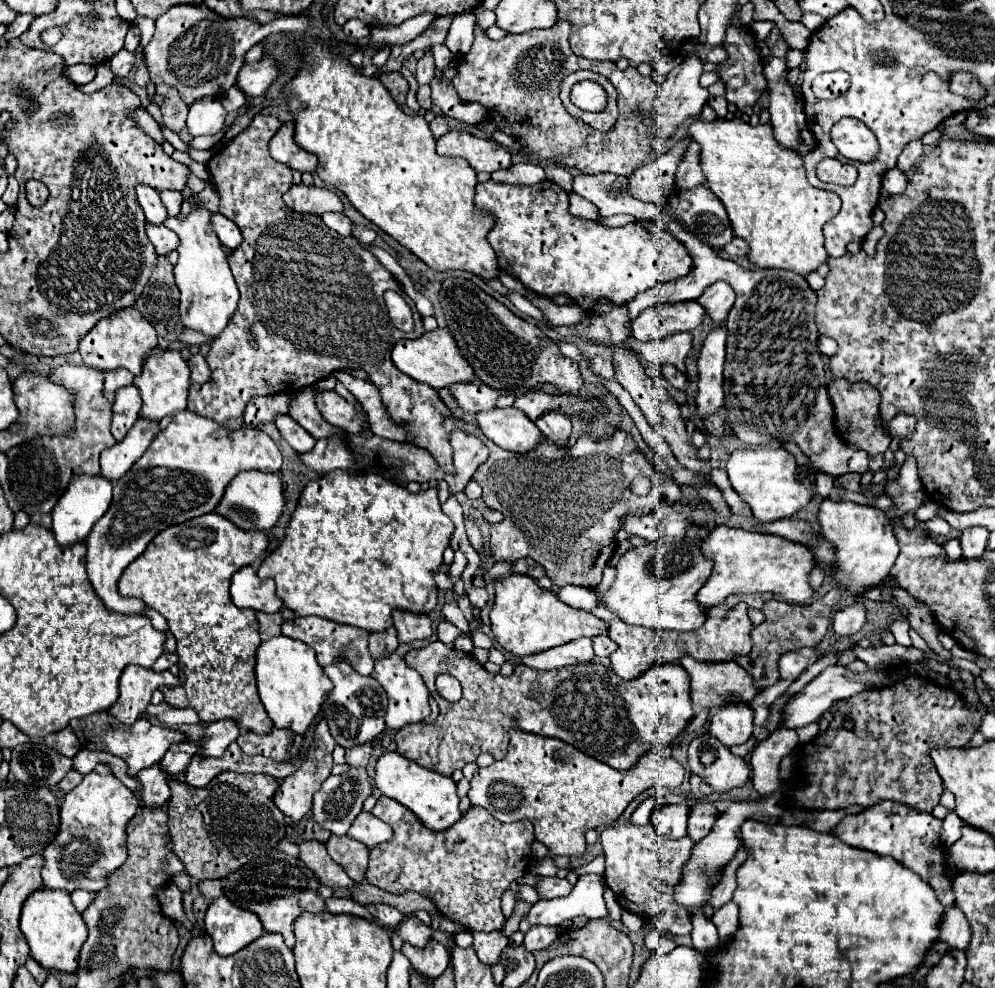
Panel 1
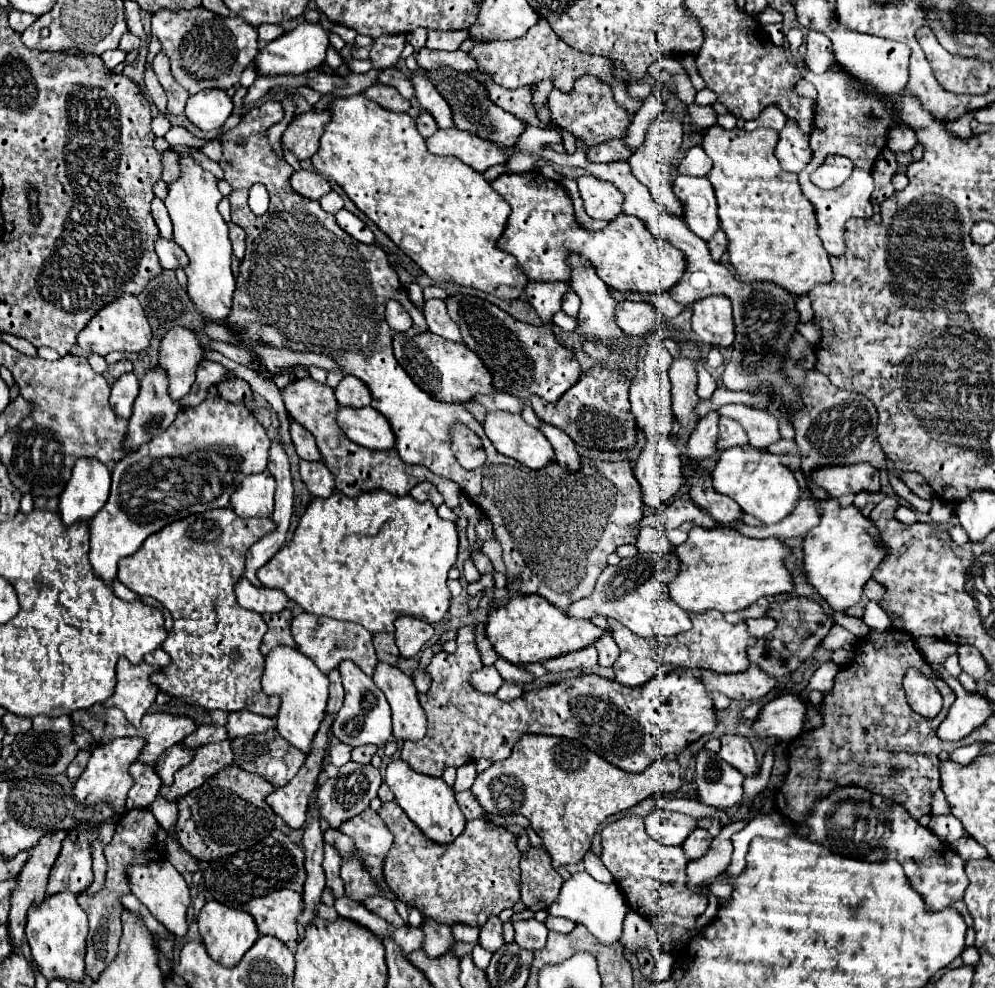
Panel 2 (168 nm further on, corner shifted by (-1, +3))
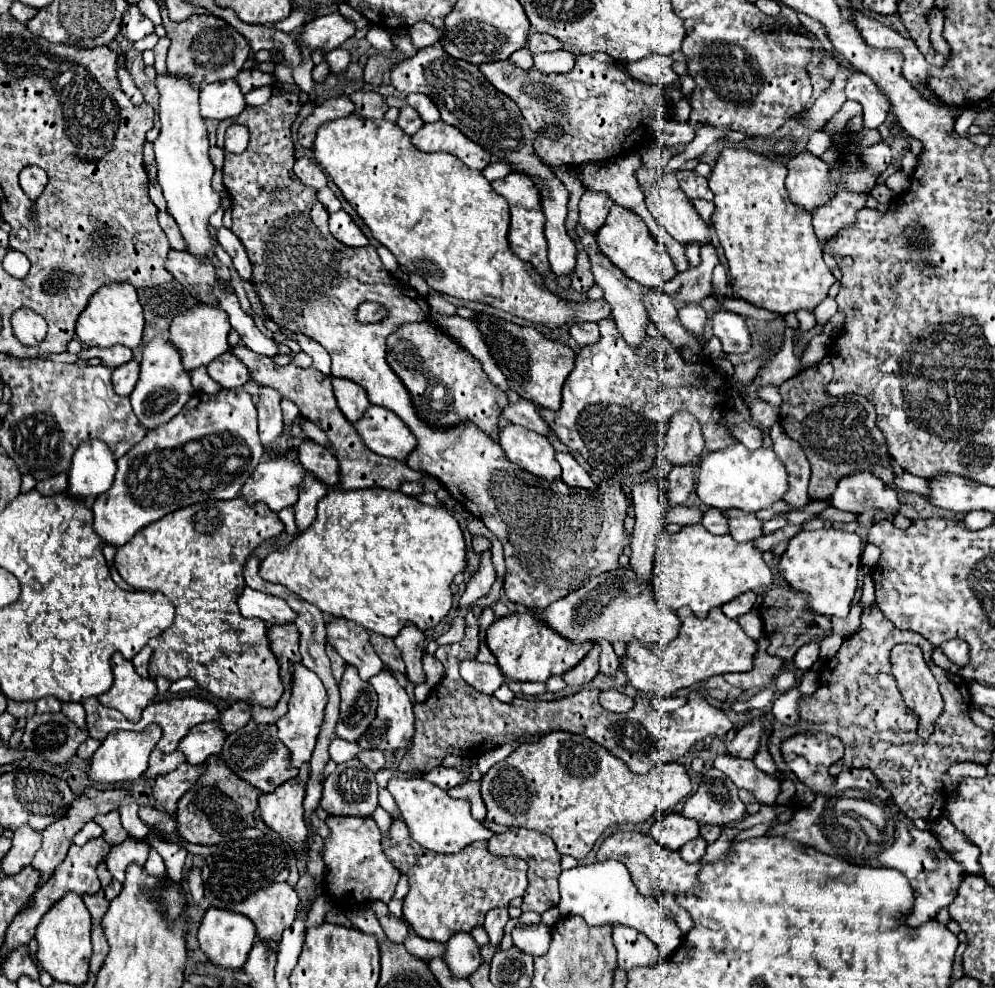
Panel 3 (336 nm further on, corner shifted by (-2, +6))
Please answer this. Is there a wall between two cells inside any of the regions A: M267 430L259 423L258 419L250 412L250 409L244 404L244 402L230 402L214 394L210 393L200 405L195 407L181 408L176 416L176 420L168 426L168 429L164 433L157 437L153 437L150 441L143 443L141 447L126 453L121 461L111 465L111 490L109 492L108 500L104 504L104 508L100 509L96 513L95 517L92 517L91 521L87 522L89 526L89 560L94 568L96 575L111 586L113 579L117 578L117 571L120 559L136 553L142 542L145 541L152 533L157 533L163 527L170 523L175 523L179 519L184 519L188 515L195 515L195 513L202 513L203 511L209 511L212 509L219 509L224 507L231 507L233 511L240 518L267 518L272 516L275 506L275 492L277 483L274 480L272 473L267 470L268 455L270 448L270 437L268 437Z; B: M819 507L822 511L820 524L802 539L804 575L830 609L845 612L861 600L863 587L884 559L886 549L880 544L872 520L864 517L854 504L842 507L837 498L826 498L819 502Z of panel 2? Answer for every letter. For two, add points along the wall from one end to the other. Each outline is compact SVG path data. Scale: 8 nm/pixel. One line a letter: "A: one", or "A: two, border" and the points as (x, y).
A: two, border (266, 470), (247, 475), (239, 483), (230, 496), (229, 503), (231, 506)
B: one

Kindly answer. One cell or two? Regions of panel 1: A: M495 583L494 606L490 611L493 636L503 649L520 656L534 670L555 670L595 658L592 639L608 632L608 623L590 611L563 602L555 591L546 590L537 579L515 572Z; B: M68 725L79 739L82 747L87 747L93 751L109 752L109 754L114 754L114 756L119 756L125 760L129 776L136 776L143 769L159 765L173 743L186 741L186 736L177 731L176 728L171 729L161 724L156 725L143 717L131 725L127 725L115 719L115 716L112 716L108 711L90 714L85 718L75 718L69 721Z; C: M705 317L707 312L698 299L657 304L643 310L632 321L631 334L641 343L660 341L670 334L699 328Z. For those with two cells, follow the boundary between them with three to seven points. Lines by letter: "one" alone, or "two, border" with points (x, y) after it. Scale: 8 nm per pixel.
A: two, border (592, 638), (582, 636), (558, 646), (549, 647), (546, 650), (521, 657)
B: one
C: one

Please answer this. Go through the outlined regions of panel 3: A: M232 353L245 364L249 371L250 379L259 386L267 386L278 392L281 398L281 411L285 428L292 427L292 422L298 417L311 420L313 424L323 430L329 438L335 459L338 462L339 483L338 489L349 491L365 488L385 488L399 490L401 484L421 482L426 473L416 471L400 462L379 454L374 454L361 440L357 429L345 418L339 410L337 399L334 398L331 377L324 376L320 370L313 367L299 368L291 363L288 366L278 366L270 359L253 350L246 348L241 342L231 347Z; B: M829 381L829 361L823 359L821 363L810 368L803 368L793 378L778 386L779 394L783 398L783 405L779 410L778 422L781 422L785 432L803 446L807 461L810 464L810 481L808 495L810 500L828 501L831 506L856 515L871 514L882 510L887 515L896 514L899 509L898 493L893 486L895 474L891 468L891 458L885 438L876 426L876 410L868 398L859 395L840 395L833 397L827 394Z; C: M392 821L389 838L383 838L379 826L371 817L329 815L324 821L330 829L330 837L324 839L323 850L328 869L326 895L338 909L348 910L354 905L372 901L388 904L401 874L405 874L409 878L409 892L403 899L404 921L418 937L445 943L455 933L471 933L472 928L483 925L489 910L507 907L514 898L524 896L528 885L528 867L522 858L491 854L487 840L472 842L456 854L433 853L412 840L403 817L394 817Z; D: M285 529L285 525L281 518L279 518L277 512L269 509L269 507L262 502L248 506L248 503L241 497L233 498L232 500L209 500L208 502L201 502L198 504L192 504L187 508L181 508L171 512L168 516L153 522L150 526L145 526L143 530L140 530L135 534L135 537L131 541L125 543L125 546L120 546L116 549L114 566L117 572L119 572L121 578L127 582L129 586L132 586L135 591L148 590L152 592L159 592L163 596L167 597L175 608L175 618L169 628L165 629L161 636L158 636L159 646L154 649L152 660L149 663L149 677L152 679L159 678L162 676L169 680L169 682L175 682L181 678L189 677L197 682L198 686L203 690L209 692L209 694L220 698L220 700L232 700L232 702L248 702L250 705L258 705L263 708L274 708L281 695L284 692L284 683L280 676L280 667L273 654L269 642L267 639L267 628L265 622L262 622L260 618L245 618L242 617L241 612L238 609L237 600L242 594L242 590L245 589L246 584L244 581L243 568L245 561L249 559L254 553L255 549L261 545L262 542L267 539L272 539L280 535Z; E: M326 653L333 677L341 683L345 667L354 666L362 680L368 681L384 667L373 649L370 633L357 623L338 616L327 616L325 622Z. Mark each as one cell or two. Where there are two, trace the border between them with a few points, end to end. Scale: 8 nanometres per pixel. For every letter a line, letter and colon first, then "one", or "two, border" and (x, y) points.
A: two, border (282, 397), (287, 397), (294, 403), (300, 416)
B: two, border (892, 486), (874, 473), (863, 470), (845, 474), (836, 483), (835, 489), (828, 500)
C: two, border (382, 837), (382, 849), (400, 874)
D: one
E: two, border (327, 644), (336, 653), (347, 664)

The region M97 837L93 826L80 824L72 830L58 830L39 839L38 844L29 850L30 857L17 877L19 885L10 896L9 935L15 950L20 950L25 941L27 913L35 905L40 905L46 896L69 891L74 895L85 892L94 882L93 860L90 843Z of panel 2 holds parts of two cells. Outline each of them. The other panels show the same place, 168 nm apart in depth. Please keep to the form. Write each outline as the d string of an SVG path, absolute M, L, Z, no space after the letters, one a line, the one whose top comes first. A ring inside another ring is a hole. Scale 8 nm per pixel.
M80 824L69 830L62 841L62 850L52 866L46 896L69 891L74 895L85 892L94 882L90 843L97 837L93 826Z
M58 830L55 833L49 833L42 836L39 839L38 844L29 850L30 857L26 861L24 868L17 877L19 885L17 889L14 889L12 896L10 896L11 907L9 909L9 921L7 926L9 927L9 935L11 937L11 943L15 950L20 950L22 943L25 941L25 928L27 923L27 913L35 905L40 905L44 899L46 899L46 888L48 884L48 878L52 866L62 850L62 841L68 836L69 830Z

